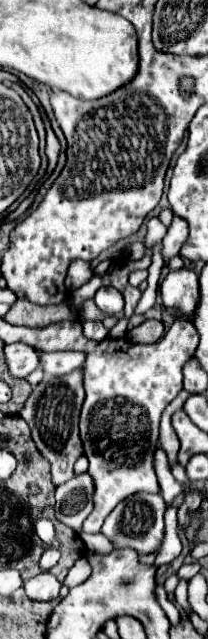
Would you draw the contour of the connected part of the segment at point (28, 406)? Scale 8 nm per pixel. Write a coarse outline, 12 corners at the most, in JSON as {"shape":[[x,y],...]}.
{"shape":[[81,369],[43,377],[19,411],[55,485],[83,455]]}

